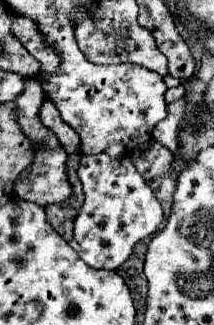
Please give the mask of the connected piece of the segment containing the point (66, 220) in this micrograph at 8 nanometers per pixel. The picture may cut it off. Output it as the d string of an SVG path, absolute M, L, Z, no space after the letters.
M67 156L67 176L71 182L71 196L59 204L51 204L45 206L45 214L47 214L47 222L53 226L53 230L57 234L61 234L67 242L73 238L73 222L75 216L79 214L79 208L83 204L83 190L81 190L81 180L77 176L77 168L79 168L79 158L81 156Z

